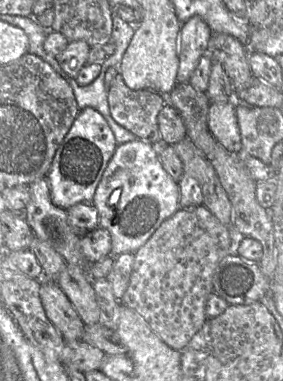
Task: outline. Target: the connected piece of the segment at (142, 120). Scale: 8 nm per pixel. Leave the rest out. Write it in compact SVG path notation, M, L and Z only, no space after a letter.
M117 72L108 88L108 105L113 119L137 139L161 146L158 114L166 96L148 89L130 89Z

